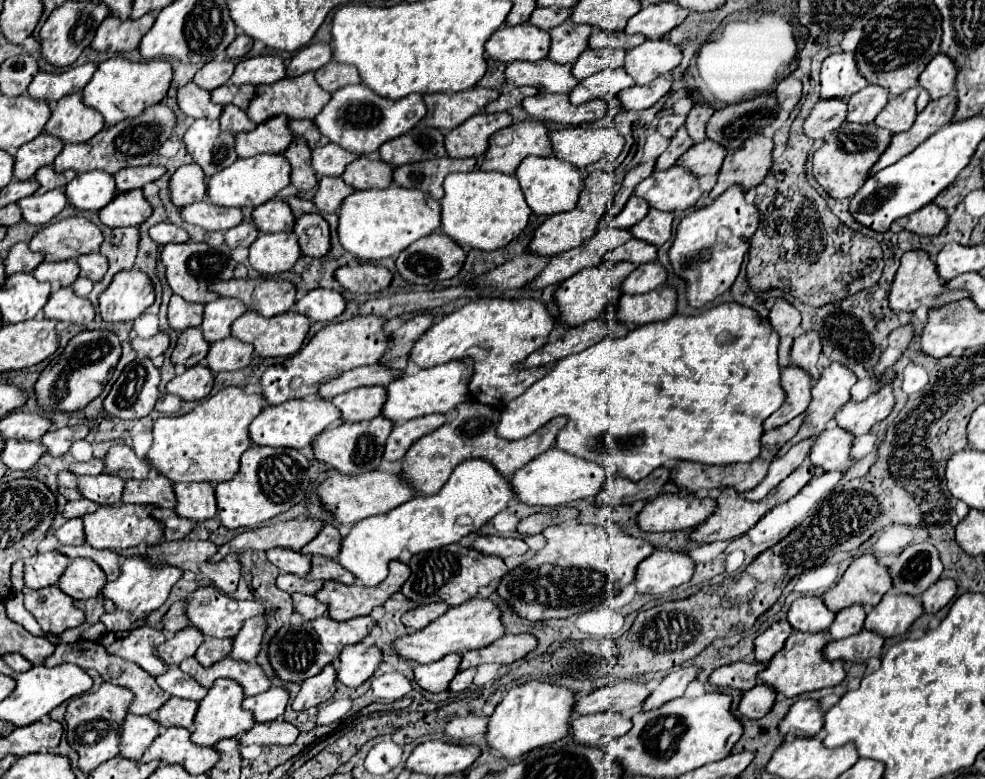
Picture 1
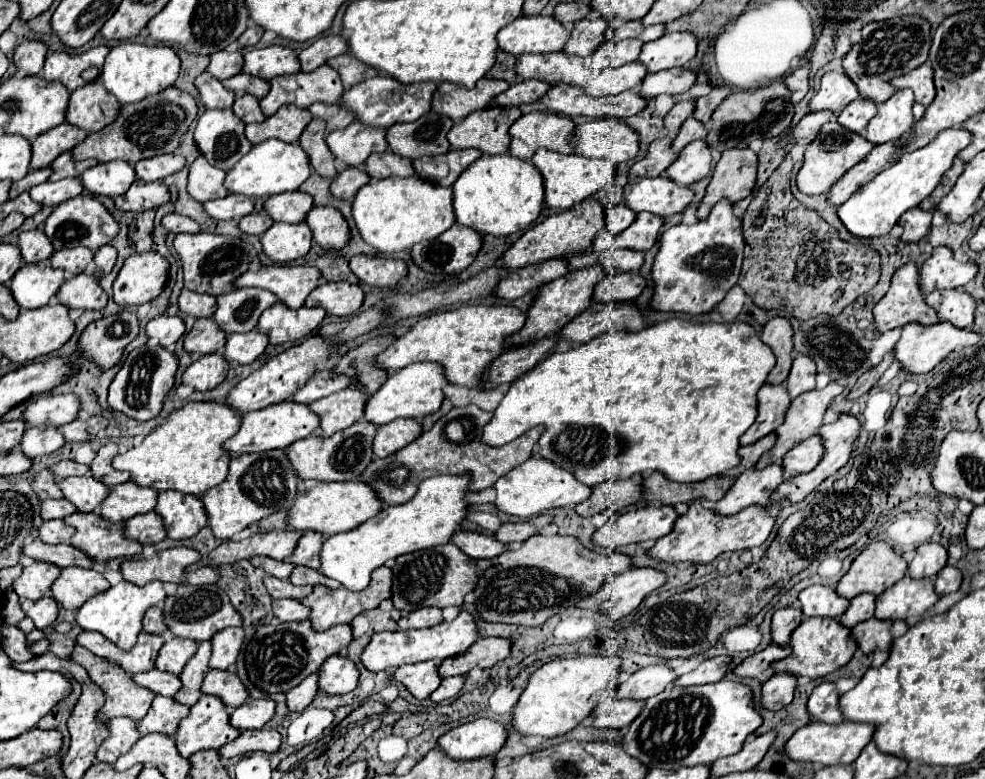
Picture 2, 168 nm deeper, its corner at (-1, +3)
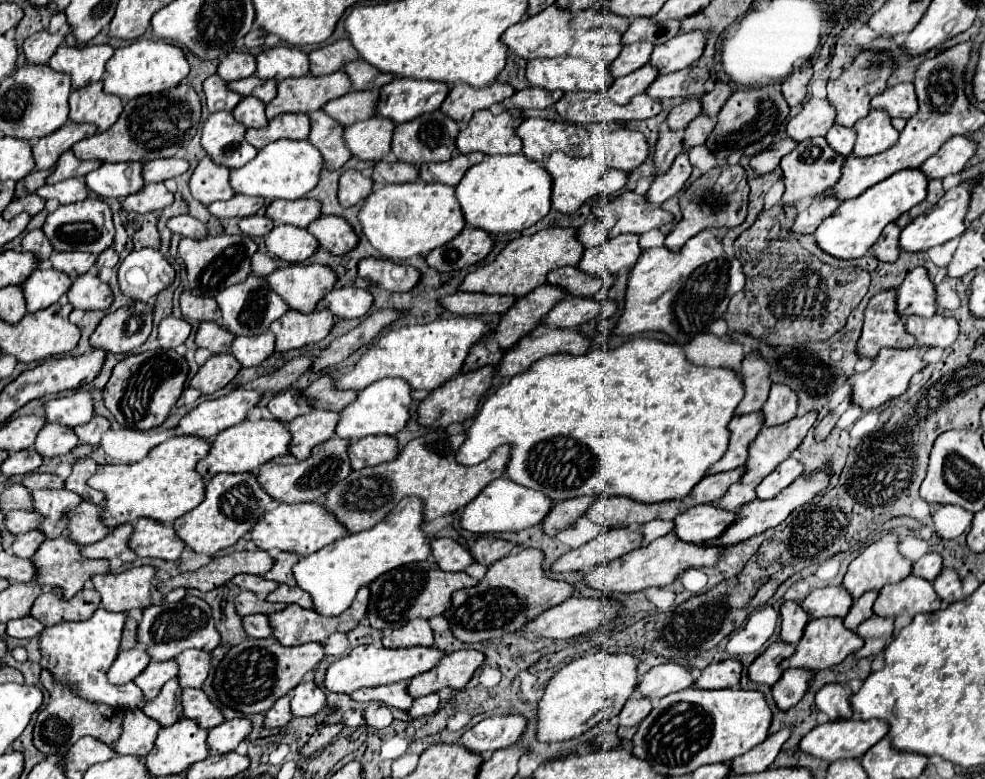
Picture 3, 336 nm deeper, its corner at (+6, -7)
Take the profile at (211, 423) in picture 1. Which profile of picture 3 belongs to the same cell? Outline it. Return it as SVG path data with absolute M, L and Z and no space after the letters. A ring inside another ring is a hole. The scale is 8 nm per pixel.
M178 435L160 445L156 445L138 463L116 463L100 465L98 471L88 479L90 487L104 491L106 499L102 503L102 517L106 525L118 527L122 523L132 523L140 517L152 517L162 523L172 523L186 511L198 507L206 495L204 477L196 471L200 459L208 455L212 441L200 439L196 435Z

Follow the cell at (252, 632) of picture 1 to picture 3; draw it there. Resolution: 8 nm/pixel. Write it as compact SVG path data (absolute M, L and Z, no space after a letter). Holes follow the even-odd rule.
M186 649L182 655L176 657L180 665L178 679L182 687L202 687L202 683L208 679L208 673L212 669L212 653L210 651L198 651L198 649Z

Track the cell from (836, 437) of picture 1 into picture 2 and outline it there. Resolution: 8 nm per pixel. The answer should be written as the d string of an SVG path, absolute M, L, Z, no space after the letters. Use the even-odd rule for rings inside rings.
M809 437L801 445L793 447L785 457L783 457L783 473L799 475L799 473L809 473L823 455L823 441L821 437Z

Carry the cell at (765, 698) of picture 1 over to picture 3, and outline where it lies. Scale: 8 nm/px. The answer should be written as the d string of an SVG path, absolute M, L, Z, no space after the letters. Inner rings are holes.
M784 671L780 681L772 687L772 697L776 707L780 711L794 707L806 693L810 677L812 675L808 671Z

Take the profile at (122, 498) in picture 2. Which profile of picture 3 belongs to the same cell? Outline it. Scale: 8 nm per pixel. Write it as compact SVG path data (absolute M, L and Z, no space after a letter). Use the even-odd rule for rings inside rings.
M80 503L74 511L70 511L70 539L74 539L80 545L90 545L106 535L112 533L112 527L108 527L102 519L102 507L94 503Z

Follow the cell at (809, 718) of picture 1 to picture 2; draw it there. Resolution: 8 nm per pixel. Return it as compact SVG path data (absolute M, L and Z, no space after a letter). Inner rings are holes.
M835 683L817 685L809 697L807 707L809 707L813 721L823 721L823 723L843 721L843 713L839 709L839 691Z

